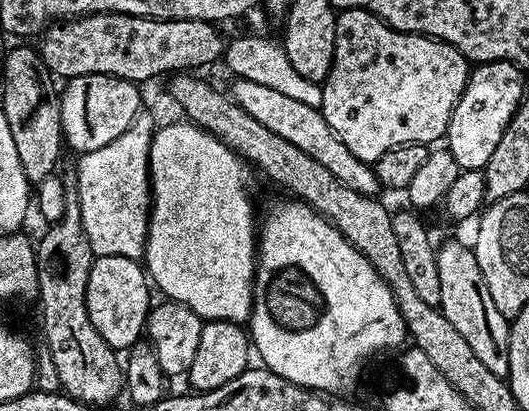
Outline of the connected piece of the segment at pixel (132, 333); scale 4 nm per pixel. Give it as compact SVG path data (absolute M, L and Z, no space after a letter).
M98 256L94 259L85 301L91 326L99 330L103 342L115 350L128 350L142 339L151 311L149 288L151 292L151 281L138 261L122 256Z

